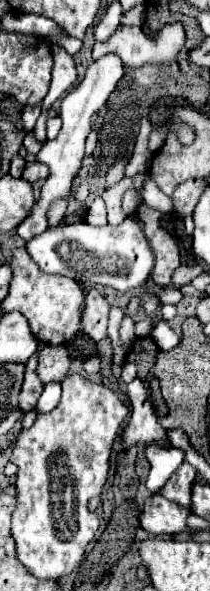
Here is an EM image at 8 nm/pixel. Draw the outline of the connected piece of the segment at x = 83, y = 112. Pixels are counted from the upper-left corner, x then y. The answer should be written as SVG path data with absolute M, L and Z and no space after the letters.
M108 54L108 56L100 58L100 60L96 60L94 64L90 64L90 68L86 70L84 80L82 80L74 90L70 90L70 92L62 98L62 112L60 112L62 130L60 130L58 138L46 142L46 144L42 146L42 150L38 152L38 156L36 156L38 162L42 162L42 164L46 164L46 166L50 168L50 176L48 176L48 180L46 180L44 186L42 186L42 196L40 196L38 204L34 206L32 214L16 228L16 232L18 232L18 236L20 236L22 240L28 242L28 240L32 240L34 236L42 234L44 230L48 230L46 210L48 210L48 206L50 206L54 200L64 198L64 196L70 192L72 178L74 178L74 174L80 170L82 160L84 160L84 156L86 156L86 152L84 152L84 142L86 142L86 136L88 136L88 132L90 132L90 118L106 104L108 96L110 96L112 90L116 88L116 84L118 84L118 80L122 78L122 74L124 74L124 64L122 64L122 60L120 60L118 56L114 56L114 54Z

